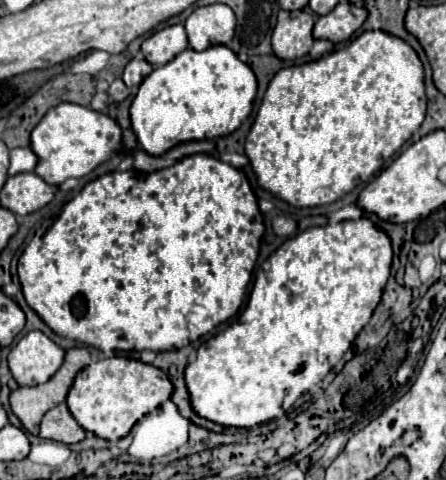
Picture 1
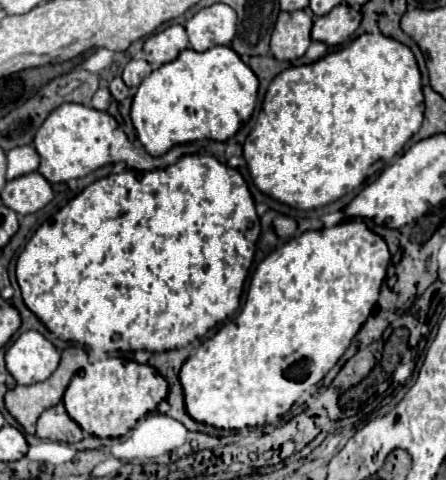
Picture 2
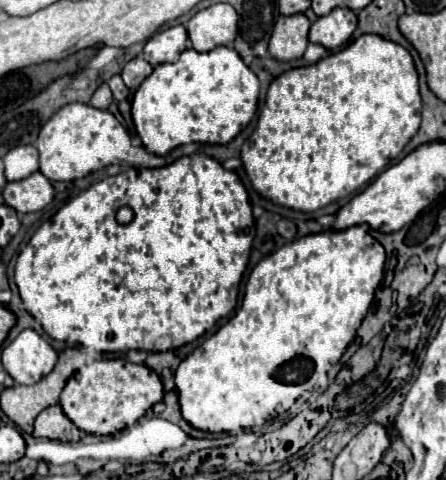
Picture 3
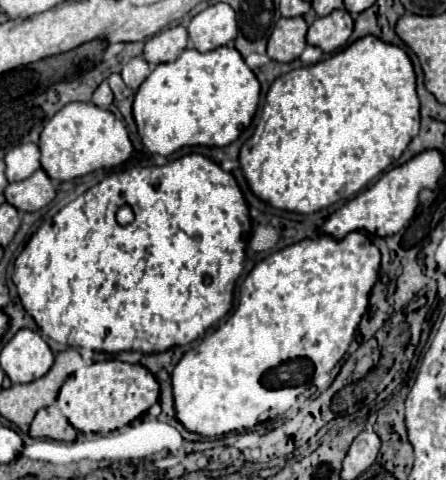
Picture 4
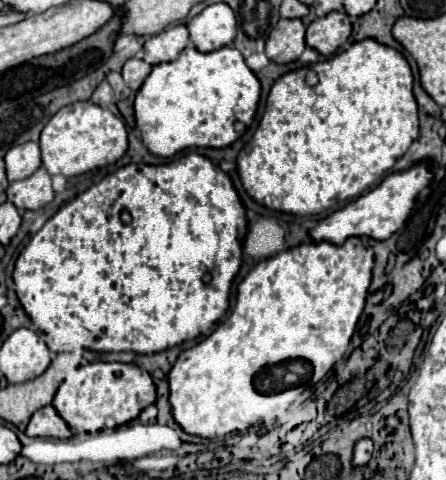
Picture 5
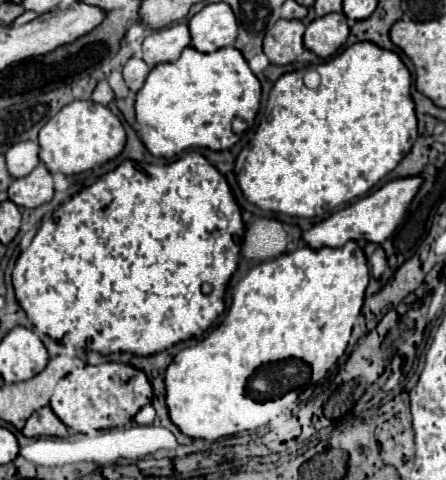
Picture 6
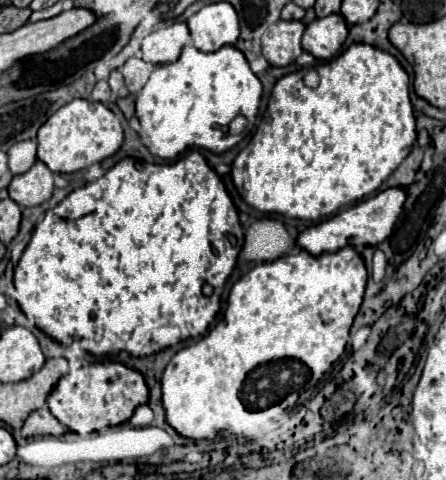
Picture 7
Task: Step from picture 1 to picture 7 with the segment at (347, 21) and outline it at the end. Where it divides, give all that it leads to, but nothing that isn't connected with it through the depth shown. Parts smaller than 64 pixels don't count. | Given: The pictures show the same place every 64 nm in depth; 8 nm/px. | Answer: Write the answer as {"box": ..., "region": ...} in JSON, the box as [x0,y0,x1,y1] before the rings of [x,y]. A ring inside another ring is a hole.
{"box":[302,14,348,60],"region":[[[330,14],[306,26],[306,32],[302,36],[302,48],[312,56],[316,56],[318,60],[330,60],[338,54],[346,36],[348,36],[348,24],[344,16]]]}

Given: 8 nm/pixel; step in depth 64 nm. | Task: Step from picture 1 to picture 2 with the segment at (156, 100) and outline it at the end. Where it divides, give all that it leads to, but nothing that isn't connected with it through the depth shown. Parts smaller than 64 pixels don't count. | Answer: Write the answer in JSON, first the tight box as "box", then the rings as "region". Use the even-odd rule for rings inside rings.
{"box":[132,46,258,156],"region":[[[216,46],[206,52],[186,48],[176,60],[160,66],[140,84],[132,102],[132,124],[138,134],[138,140],[152,156],[160,156],[178,144],[188,144],[196,140],[224,142],[230,136],[234,136],[240,130],[240,126],[252,116],[258,88],[258,78],[232,48]]]}

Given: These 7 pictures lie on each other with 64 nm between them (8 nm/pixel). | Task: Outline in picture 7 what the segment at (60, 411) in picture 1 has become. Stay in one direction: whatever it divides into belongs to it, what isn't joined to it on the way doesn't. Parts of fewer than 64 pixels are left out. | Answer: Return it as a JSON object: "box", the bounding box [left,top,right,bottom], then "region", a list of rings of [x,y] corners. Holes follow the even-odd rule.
{"box":[22,408,66,438],"region":[[[40,408],[28,416],[22,428],[24,438],[32,436],[62,436],[66,430],[64,426],[48,412],[48,408]]]}

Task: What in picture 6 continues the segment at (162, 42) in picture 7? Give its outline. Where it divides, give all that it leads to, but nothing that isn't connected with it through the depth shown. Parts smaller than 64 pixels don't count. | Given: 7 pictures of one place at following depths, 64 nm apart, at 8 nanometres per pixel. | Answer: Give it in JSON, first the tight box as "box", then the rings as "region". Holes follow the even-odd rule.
{"box":[142,22,190,66],"region":[[[184,22],[152,32],[142,44],[142,58],[148,66],[162,62],[176,62],[182,50],[190,46],[188,26]]]}

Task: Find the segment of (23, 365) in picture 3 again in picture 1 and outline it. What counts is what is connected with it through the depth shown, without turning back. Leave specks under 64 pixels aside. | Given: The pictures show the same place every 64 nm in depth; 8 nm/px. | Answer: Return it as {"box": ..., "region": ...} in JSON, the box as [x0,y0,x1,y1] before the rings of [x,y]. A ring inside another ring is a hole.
{"box":[8,330,64,386],"region":[[[40,330],[28,332],[8,354],[14,380],[20,386],[48,382],[64,362],[64,350]]]}

